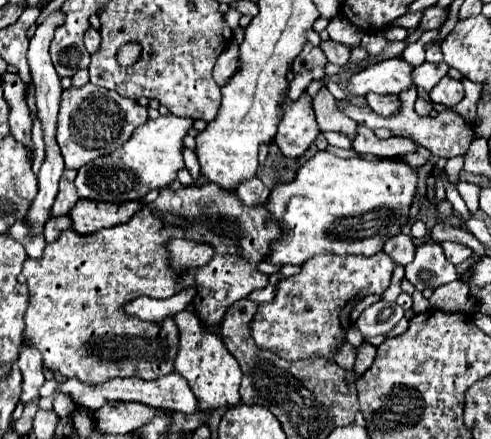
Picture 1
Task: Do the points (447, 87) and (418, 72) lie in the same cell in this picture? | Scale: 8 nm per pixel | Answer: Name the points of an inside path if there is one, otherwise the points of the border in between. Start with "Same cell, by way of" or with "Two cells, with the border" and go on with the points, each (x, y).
Two cells, with the border (429, 93), (430, 90), (432, 90), (434, 86), (437, 86), (438, 82), (440, 82), (440, 80), (447, 75)

